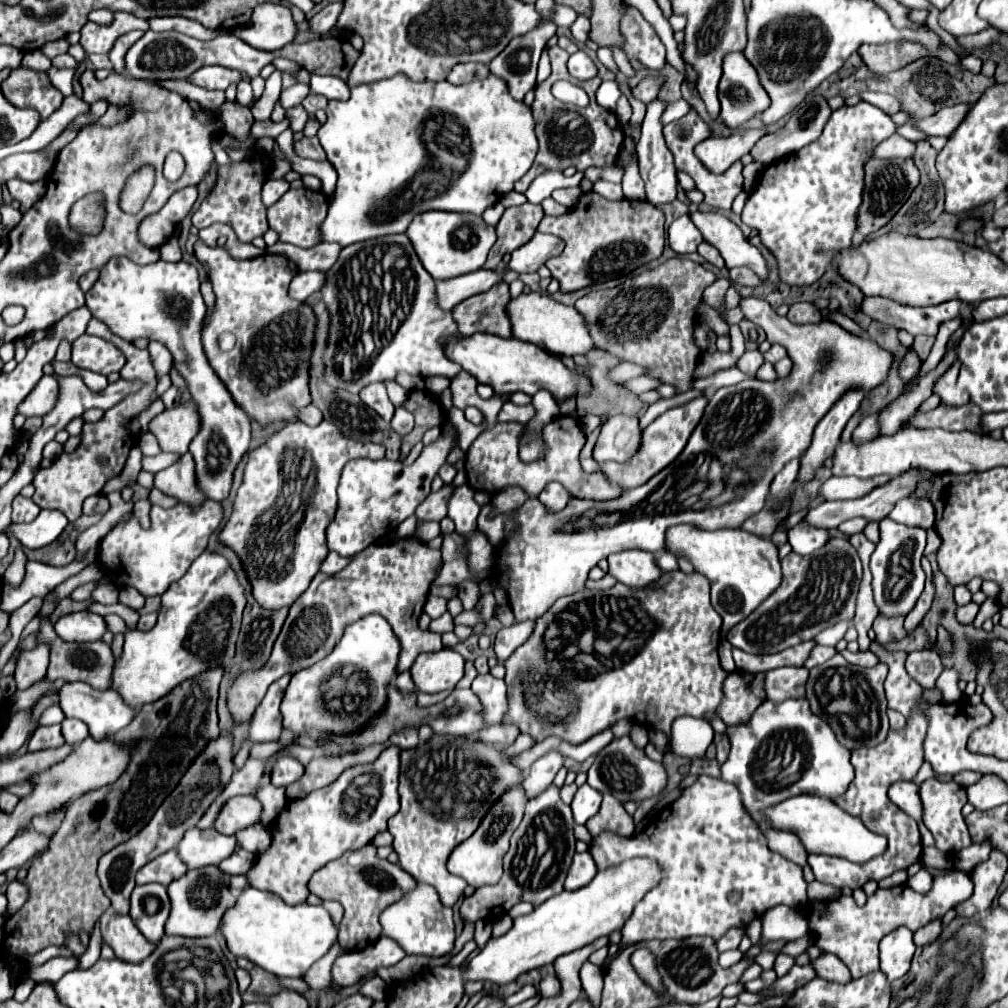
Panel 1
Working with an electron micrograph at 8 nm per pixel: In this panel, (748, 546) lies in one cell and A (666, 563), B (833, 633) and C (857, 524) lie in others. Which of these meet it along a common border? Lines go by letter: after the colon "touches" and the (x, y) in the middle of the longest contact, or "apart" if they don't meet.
A: touches (671, 552)
B: apart
C: apart

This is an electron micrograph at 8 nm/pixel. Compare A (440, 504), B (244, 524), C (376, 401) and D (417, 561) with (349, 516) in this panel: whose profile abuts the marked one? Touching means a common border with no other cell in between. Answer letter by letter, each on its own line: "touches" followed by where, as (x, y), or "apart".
A: touches (422, 501)
B: touches (337, 493)
C: apart
D: touches (364, 548)

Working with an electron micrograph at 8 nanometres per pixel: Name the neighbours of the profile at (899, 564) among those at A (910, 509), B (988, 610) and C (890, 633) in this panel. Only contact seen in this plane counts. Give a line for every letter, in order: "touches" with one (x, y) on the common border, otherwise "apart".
A: touches (906, 524)
B: apart
C: touches (892, 615)

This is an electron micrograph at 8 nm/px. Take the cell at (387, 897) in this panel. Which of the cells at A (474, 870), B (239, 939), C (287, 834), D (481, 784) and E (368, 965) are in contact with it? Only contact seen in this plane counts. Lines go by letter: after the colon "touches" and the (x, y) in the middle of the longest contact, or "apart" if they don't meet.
A: apart
B: touches (337, 933)
C: touches (330, 861)
D: touches (407, 872)
E: touches (361, 949)

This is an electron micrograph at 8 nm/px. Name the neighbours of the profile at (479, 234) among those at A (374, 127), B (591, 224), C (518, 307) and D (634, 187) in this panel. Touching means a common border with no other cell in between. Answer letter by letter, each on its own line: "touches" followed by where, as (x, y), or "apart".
A: touches (442, 211)
B: apart
C: apart
D: apart

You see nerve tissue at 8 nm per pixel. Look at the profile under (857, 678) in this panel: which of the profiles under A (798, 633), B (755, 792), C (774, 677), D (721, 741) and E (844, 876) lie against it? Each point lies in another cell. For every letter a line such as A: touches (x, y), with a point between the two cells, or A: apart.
A: apart
B: touches (828, 725)
C: touches (806, 683)
D: apart
E: touches (873, 745)

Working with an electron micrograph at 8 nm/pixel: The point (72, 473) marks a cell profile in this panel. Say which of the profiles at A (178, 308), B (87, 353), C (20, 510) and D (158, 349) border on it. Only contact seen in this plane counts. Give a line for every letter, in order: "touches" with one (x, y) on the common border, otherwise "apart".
A: touches (112, 331)
B: touches (113, 344)
C: touches (35, 503)
D: touches (151, 362)

